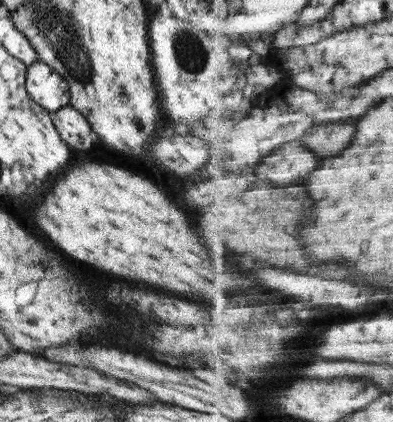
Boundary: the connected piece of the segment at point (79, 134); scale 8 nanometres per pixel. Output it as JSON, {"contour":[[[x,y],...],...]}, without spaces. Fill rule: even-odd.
{"contour":[[[63,106],[50,114],[51,122],[59,135],[69,148],[87,150],[94,146],[91,140],[91,127],[89,123],[71,106]]]}

